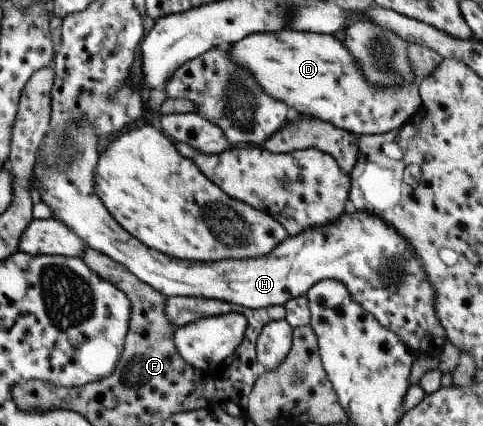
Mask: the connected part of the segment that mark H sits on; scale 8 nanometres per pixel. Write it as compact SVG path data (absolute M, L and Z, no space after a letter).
M79 120L79 124L69 124L69 126L65 126L63 128L63 133L71 139L73 145L71 145L71 150L69 150L69 164L65 164L65 156L61 156L59 154L59 158L57 158L57 164L55 166L47 166L47 160L45 162L35 162L32 173L37 177L37 191L39 191L39 195L36 196L36 200L45 203L51 211L53 211L53 219L55 221L61 221L67 229L71 229L79 239L85 241L87 247L91 249L97 250L99 253L106 255L120 263L121 265L125 266L129 273L133 274L134 277L137 277L137 280L149 285L154 291L161 293L163 296L167 297L193 297L193 298L204 298L205 300L219 300L225 303L231 303L232 305L237 305L241 307L245 307L247 309L257 309L263 307L269 307L273 305L283 306L289 299L295 297L303 297L305 296L305 292L309 290L315 283L326 281L327 279L335 279L338 280L340 283L343 283L347 287L347 292L349 293L352 300L355 301L359 307L363 307L364 312L369 313L381 326L385 326L385 329L389 329L392 333L397 335L397 338L404 343L404 345L411 350L413 353L423 354L426 357L439 357L439 353L446 343L446 336L444 330L441 327L441 323L439 323L439 319L435 317L435 313L433 310L433 292L434 288L432 287L432 283L429 284L426 281L425 274L421 270L421 261L415 257L415 251L407 245L407 241L403 239L403 237L399 237L397 233L395 233L395 229L393 227L389 227L383 219L379 219L379 217L375 217L375 215L369 215L369 213L361 213L361 211L354 211L352 208L349 208L347 211L343 211L342 214L333 221L333 223L329 223L329 225L319 225L319 227L313 227L313 229L309 229L308 231L301 231L299 235L293 235L285 238L283 241L279 242L271 252L267 255L247 258L247 259L221 259L215 261L195 261L195 260L182 260L176 257L171 257L161 253L159 251L155 251L146 245L143 245L140 241L137 241L135 237L129 235L116 221L109 215L109 211L105 209L103 203L99 201L99 197L95 195L95 191L93 191L93 168L95 168L95 164L97 164L97 156L99 154L99 145L97 145L97 136L95 136L95 132L93 132L93 128L91 126L87 126L89 120Z

